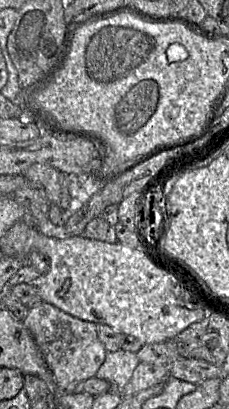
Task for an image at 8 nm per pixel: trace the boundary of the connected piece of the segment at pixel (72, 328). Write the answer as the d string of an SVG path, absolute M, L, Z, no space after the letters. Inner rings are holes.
M46 302L29 309L22 322L33 336L61 391L72 392L76 384L95 377L107 354L98 338L96 323L71 316Z

